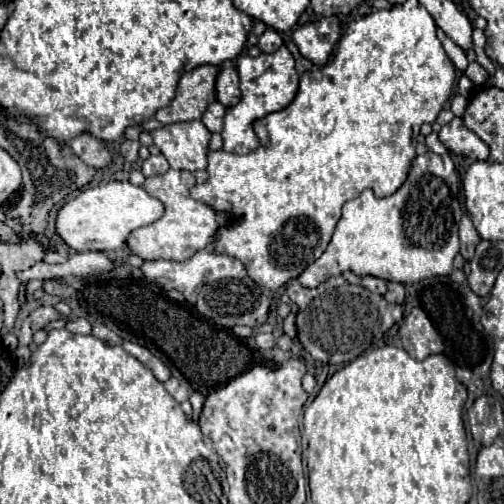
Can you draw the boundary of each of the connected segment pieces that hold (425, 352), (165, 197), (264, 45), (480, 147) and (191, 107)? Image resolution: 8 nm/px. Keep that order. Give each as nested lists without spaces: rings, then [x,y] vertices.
[[[414,307],[410,315],[404,317],[398,335],[408,355],[418,361],[426,359],[432,353],[443,353],[443,339],[438,337],[438,333],[434,333],[434,325],[420,307]]]
[[[170,169],[164,175],[158,177],[150,177],[144,183],[144,189],[154,195],[156,199],[160,199],[166,207],[166,213],[162,219],[154,221],[152,225],[140,227],[136,229],[130,237],[128,237],[128,247],[130,251],[134,251],[136,255],[140,255],[146,261],[152,259],[170,259],[170,261],[186,261],[190,259],[196,251],[206,249],[208,245],[214,243],[214,237],[218,233],[218,229],[226,227],[234,217],[228,211],[216,211],[210,205],[196,201],[190,197],[190,189],[196,185],[196,179],[190,171],[174,171]]]
[[[266,29],[262,35],[260,35],[260,43],[258,47],[262,49],[262,53],[274,53],[282,47],[282,37],[274,31],[274,29]]]
[[[454,117],[448,125],[440,129],[440,141],[448,147],[448,151],[456,155],[466,155],[472,159],[488,159],[488,145],[470,129],[466,129],[458,117]]]
[[[200,65],[190,73],[184,73],[178,81],[178,93],[168,107],[156,111],[156,119],[164,125],[200,119],[206,107],[216,101],[214,79],[218,69],[214,65]]]

